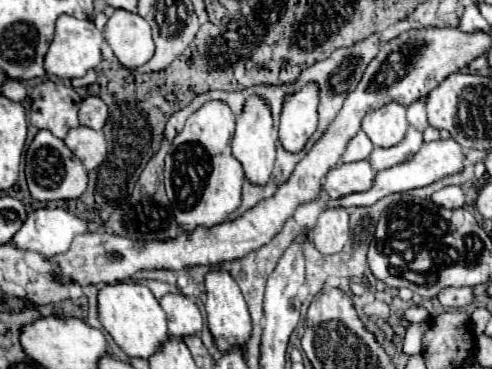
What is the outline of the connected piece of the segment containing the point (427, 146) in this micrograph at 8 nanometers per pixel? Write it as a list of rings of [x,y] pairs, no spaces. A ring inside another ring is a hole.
[[[439,139],[439,141],[431,141],[431,143],[423,143],[423,147],[419,149],[419,153],[407,161],[407,163],[401,163],[401,165],[395,165],[391,169],[385,169],[385,171],[379,171],[377,177],[375,177],[375,183],[369,191],[363,191],[363,193],[351,193],[351,195],[345,195],[337,201],[331,201],[329,207],[351,207],[351,205],[373,205],[375,201],[379,201],[381,197],[389,195],[389,193],[401,193],[401,191],[411,191],[411,189],[417,189],[417,187],[427,187],[443,177],[449,177],[449,175],[455,175],[455,173],[461,173],[465,167],[465,151],[463,147],[459,147],[459,143],[455,143],[455,139]]]

